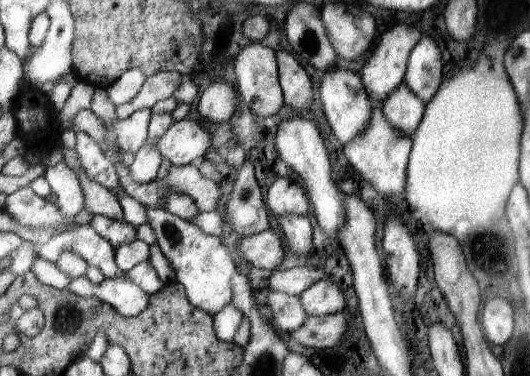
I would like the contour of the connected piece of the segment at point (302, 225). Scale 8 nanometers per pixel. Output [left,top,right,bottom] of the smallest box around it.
[278,214,313,257]

